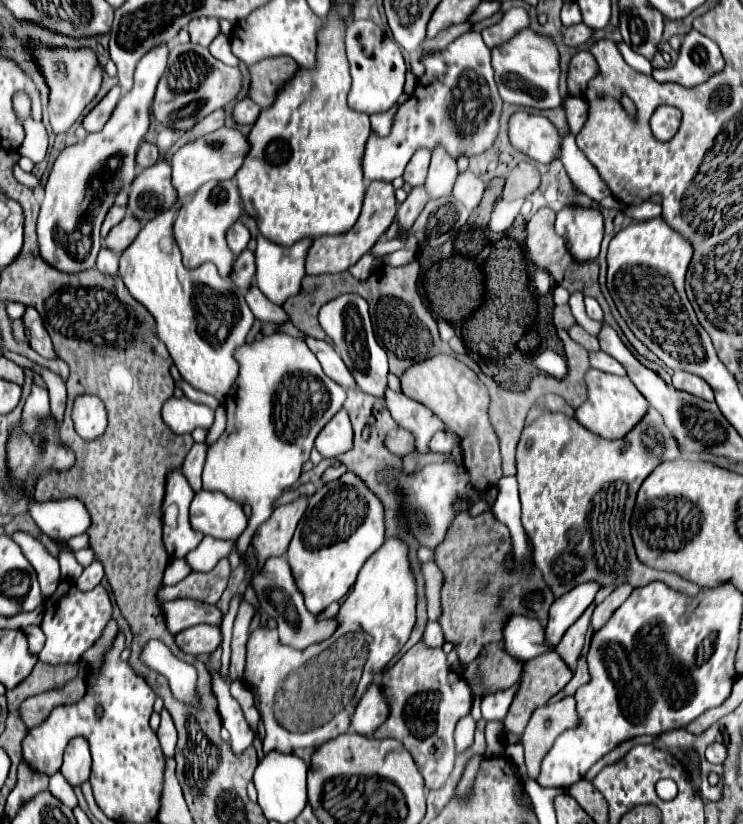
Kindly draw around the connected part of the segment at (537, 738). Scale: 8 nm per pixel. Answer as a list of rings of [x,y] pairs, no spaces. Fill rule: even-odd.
[[[574,695],[564,697],[558,703],[538,707],[532,713],[532,717],[522,733],[528,775],[532,779],[537,779],[540,773],[540,763],[542,763],[544,755],[550,751],[550,747],[554,745],[556,737],[560,733],[564,733],[564,729],[572,729],[576,725],[580,725],[580,717],[576,711]],[[530,769],[536,769],[536,771],[530,771]]]

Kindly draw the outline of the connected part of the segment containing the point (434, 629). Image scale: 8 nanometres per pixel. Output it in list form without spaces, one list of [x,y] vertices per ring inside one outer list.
[[[430,621],[426,625],[426,631],[424,631],[422,641],[426,645],[430,645],[430,647],[442,647],[444,645],[444,635],[442,635],[442,629],[440,629],[440,625],[436,621]]]

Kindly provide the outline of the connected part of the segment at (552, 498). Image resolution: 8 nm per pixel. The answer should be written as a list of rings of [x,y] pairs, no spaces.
[[[648,409],[644,419],[624,437],[624,439],[602,439],[600,435],[594,435],[580,423],[576,423],[572,417],[566,417],[564,413],[544,413],[540,415],[534,423],[526,425],[518,449],[516,449],[516,479],[520,487],[520,503],[522,503],[522,527],[532,543],[534,549],[534,565],[540,569],[544,581],[552,589],[554,597],[560,597],[568,593],[570,589],[594,581],[602,587],[618,587],[614,589],[596,609],[592,615],[592,627],[594,631],[600,631],[608,619],[614,615],[614,611],[628,599],[632,593],[632,587],[644,587],[652,581],[662,581],[668,587],[672,587],[678,593],[696,597],[700,589],[698,585],[678,577],[676,573],[666,573],[666,571],[656,571],[646,567],[644,563],[638,561],[632,537],[630,537],[630,515],[632,515],[632,505],[636,501],[636,493],[642,485],[642,481],[658,467],[662,461],[676,459],[680,457],[678,443],[670,429],[664,425],[660,413],[656,409]]]

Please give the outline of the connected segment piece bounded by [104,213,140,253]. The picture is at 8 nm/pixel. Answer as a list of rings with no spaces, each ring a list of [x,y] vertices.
[[[128,213],[116,227],[112,227],[112,231],[106,235],[104,243],[114,253],[122,253],[134,241],[134,237],[136,237],[138,231],[140,231],[140,223],[136,221],[136,217],[132,217]]]

